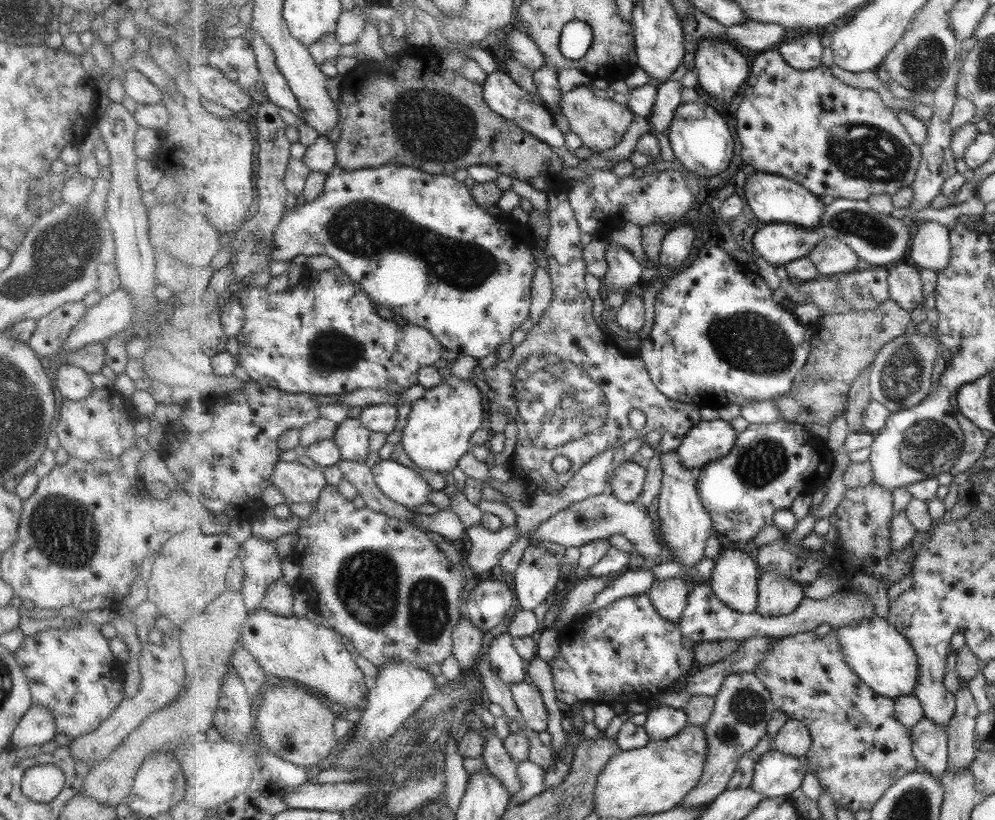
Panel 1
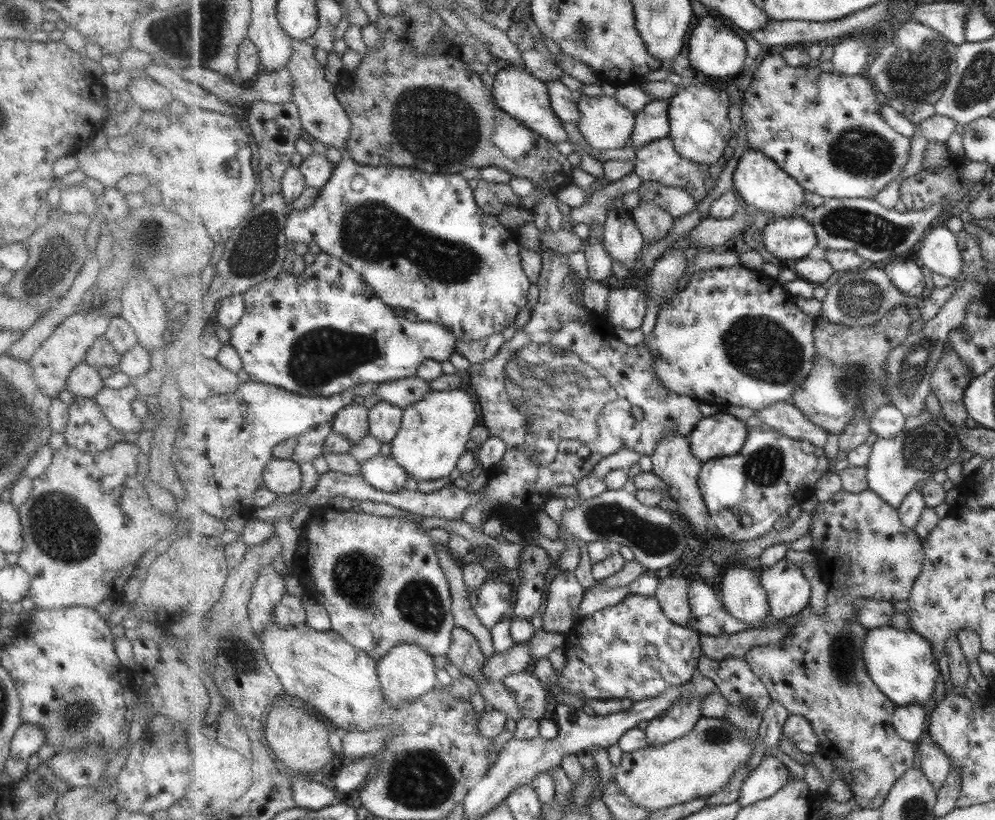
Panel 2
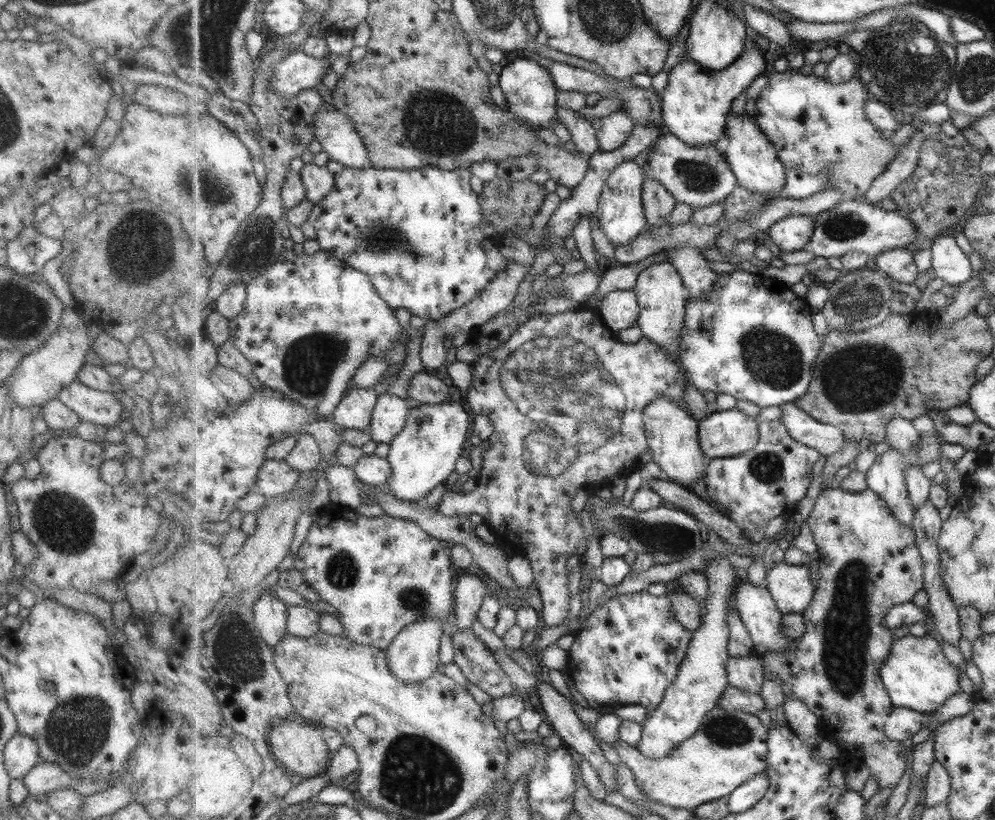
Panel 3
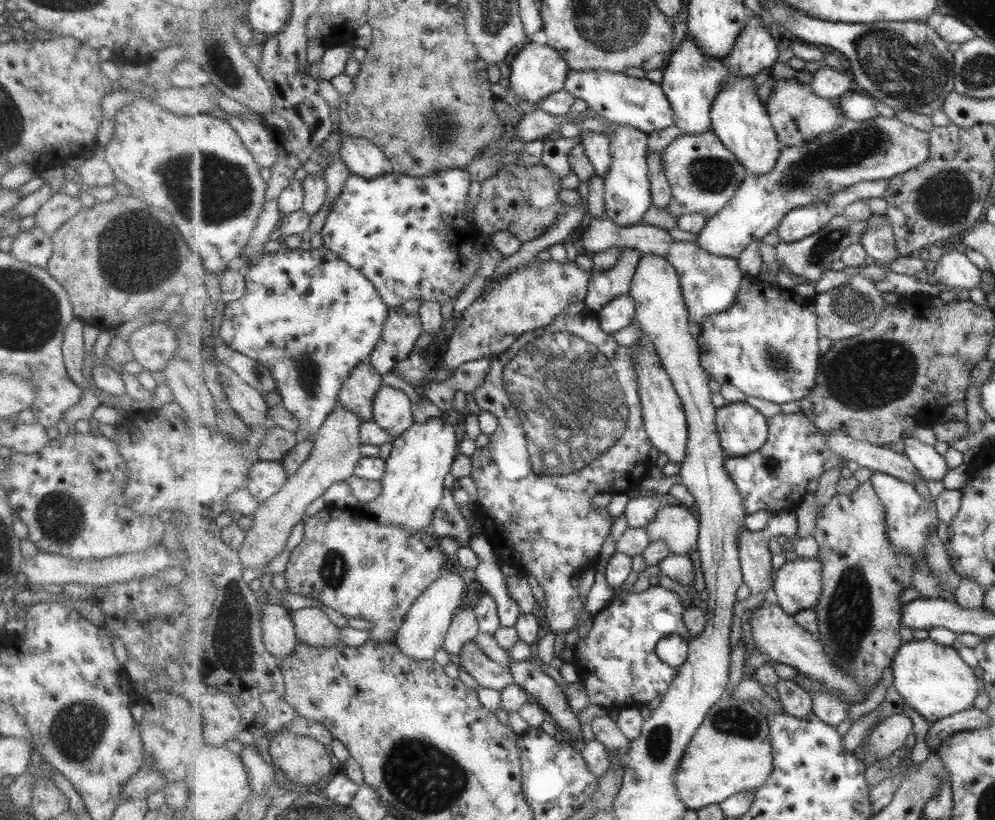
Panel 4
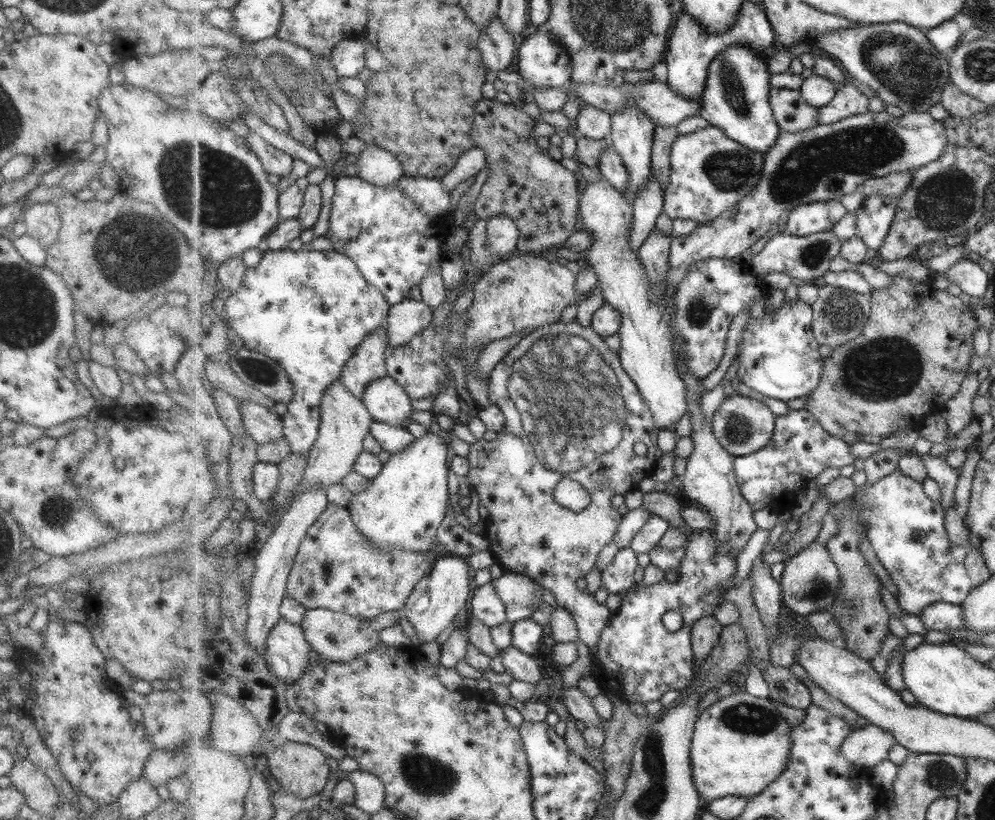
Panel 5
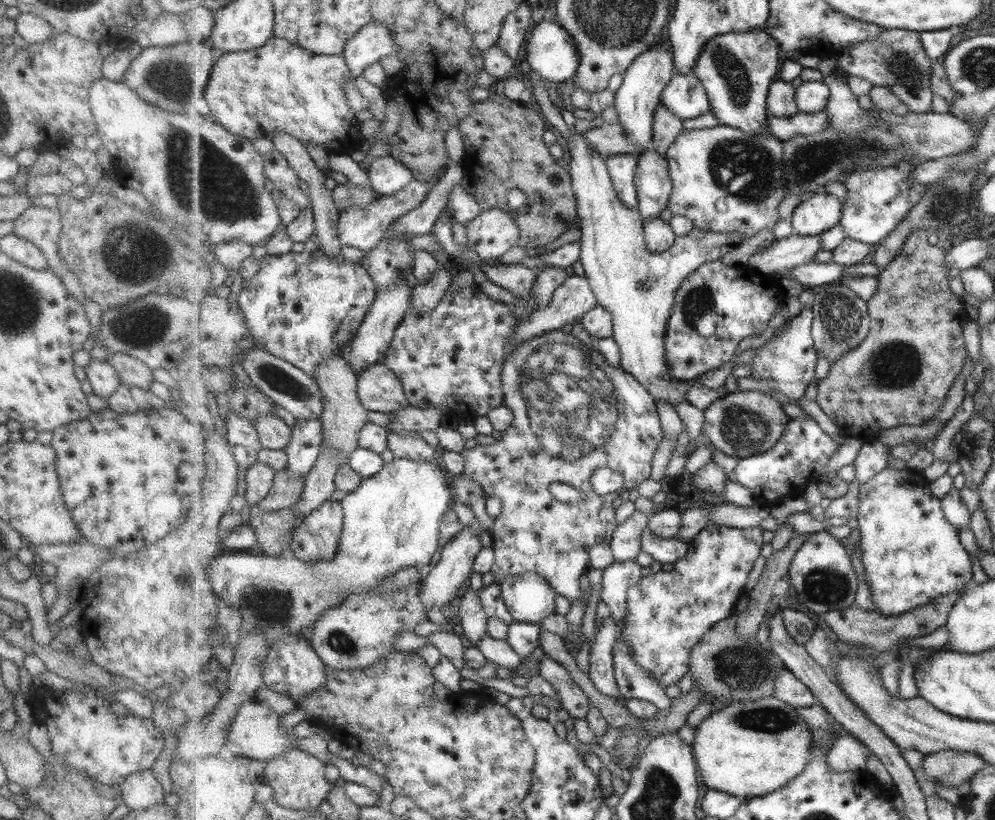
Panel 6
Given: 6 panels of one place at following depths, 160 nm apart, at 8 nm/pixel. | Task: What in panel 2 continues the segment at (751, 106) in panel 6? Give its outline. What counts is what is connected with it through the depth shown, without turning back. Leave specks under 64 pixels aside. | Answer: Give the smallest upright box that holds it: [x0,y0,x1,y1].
[733,146,808,218]

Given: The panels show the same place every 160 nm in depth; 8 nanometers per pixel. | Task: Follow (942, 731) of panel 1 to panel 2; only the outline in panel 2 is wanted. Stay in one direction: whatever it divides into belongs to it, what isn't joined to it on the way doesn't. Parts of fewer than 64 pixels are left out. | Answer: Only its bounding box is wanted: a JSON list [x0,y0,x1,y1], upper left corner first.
[917,732,951,791]

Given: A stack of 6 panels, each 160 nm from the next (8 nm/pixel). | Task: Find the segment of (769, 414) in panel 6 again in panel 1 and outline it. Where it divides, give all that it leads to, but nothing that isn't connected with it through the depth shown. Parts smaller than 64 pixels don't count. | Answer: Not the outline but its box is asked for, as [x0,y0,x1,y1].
[677,418,738,472]

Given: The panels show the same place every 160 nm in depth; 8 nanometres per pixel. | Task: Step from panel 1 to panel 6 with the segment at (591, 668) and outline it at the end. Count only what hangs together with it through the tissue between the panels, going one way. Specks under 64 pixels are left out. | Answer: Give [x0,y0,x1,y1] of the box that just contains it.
[623,523,763,687]

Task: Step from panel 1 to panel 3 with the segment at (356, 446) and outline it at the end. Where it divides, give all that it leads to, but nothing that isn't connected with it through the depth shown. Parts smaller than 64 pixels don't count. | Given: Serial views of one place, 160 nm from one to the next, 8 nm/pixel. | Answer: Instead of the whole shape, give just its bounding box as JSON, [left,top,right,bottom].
[334,388,378,430]

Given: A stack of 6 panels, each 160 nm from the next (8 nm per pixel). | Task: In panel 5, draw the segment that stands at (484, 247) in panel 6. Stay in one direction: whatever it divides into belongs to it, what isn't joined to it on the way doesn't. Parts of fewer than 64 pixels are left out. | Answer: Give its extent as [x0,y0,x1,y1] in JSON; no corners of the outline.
[488,216,520,254]

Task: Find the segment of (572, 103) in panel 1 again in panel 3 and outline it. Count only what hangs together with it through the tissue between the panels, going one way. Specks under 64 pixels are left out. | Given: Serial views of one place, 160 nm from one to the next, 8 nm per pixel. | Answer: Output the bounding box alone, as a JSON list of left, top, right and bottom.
[591,113,636,152]

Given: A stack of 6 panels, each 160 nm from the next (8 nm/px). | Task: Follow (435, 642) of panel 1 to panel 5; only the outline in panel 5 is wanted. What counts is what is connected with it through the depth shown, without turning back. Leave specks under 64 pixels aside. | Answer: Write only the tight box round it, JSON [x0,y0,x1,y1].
[287,503,435,621]

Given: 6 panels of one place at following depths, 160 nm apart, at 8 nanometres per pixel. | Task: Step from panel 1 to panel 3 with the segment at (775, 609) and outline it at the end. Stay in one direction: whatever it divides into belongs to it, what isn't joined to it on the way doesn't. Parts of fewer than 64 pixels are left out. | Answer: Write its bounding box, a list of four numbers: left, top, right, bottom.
[766,564,816,615]

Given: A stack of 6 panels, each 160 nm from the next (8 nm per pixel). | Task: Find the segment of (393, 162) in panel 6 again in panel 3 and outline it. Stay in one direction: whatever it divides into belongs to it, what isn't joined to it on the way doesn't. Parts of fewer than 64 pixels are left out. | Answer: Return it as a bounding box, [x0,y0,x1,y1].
[315,104,371,168]

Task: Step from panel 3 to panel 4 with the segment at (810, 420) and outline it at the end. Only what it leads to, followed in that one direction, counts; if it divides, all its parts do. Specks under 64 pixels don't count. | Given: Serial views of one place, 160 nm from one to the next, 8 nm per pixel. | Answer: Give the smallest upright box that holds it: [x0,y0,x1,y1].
[825,430,925,485]

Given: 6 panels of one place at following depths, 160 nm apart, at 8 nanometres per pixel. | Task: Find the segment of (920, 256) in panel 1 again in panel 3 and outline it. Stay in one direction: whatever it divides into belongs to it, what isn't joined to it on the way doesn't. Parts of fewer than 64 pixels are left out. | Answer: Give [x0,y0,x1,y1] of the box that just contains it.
[930,235,973,286]

